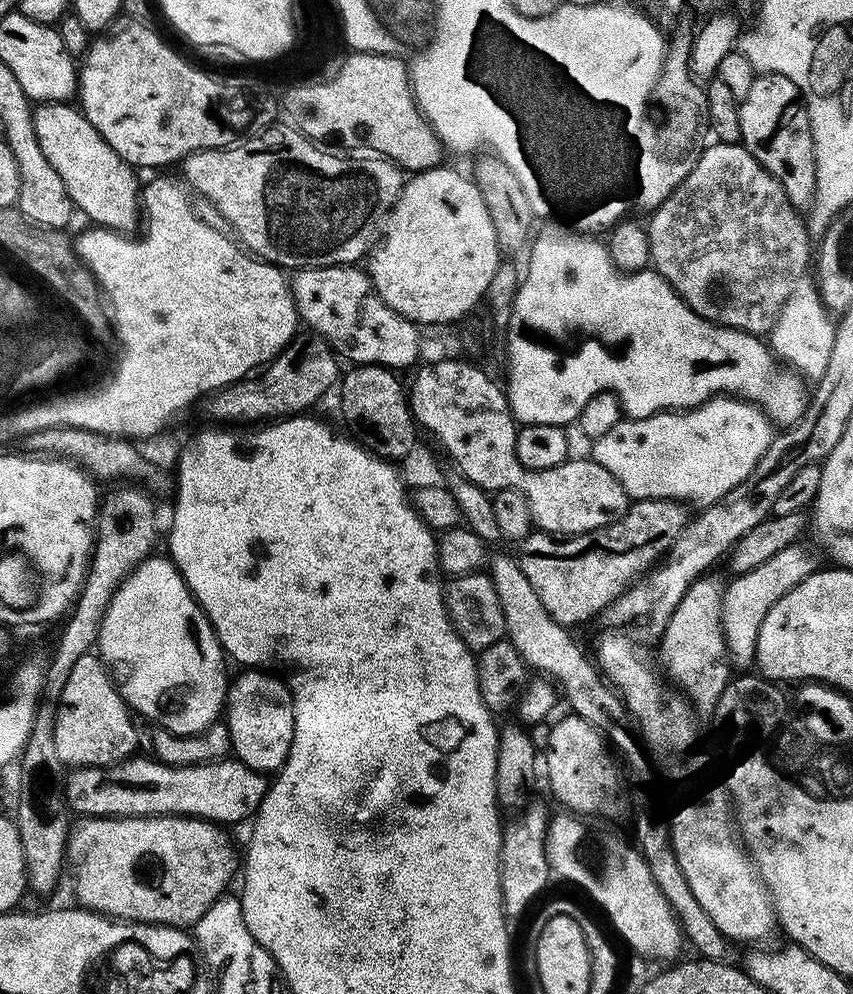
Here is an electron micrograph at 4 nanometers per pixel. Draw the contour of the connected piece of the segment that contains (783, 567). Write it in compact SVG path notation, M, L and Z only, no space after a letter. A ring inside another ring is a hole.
M797 542L786 546L786 550L778 550L778 554L774 554L774 558L767 562L762 562L762 566L739 573L735 577L736 581L727 585L724 594L724 637L728 643L729 657L737 665L751 665L755 661L760 631L770 610L790 590L794 590L794 586L817 571L817 568L815 554L804 542Z

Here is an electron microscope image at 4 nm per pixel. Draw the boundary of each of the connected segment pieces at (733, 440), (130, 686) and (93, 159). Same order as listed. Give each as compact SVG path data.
M725 394L714 396L712 399L706 401L705 404L699 404L697 408L660 412L657 416L647 416L644 420L633 420L631 418L620 419L612 430L607 431L606 434L602 434L601 437L593 439L591 459L595 460L598 466L610 470L610 474L614 474L614 478L618 478L618 482L623 486L626 494L633 501L679 500L681 502L687 502L689 505L700 504L698 506L707 506L731 497L753 475L756 471L757 464L766 454L767 448L770 447L773 437L774 425L765 416L763 408L750 404L746 400Z
M153 554L125 579L105 612L98 652L110 665L121 698L137 717L145 716L175 736L190 737L221 719L230 683L224 669L226 653L171 559Z
M37 103L32 109L32 121L34 122L34 132L38 134L38 142L42 146L42 154L46 154L46 162L58 170L58 178L66 186L66 194L70 194L73 205L80 208L92 219L93 225L107 228L121 234L131 233L132 227L136 224L136 212L138 216L138 188L132 185L133 169L123 158L113 150L94 130L94 126L84 115L79 107L65 103Z

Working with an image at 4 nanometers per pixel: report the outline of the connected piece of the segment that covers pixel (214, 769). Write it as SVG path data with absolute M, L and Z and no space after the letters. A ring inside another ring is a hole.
M136 754L108 767L78 768L66 780L66 804L73 813L89 816L192 816L221 826L251 821L268 793L265 773L255 772L241 760L172 767Z

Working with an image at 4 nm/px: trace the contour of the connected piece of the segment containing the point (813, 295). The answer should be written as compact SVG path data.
M813 290L813 292L804 291L797 291L786 302L782 314L776 319L775 326L772 327L770 348L779 359L781 356L785 360L783 361L785 365L791 366L801 377L807 378L809 376L812 382L816 382L822 376L826 370L827 363L830 361L831 348L834 346L836 324L834 320L831 320L830 309L821 299L820 292L816 290Z

